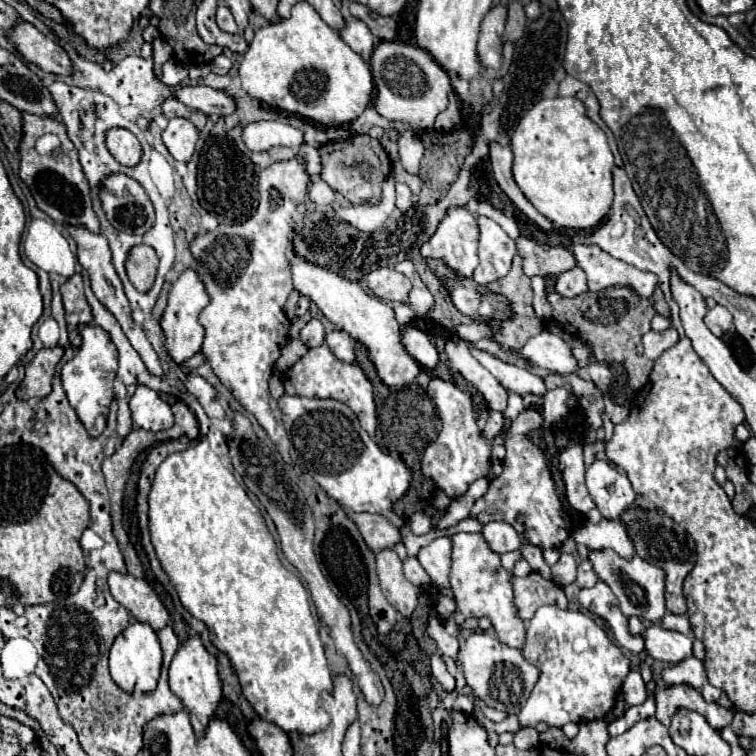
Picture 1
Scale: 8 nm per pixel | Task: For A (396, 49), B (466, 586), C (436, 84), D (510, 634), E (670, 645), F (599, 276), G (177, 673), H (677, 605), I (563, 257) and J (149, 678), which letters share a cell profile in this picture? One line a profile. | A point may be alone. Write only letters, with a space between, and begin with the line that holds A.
A C
B D
E
F
G
H
I
J

